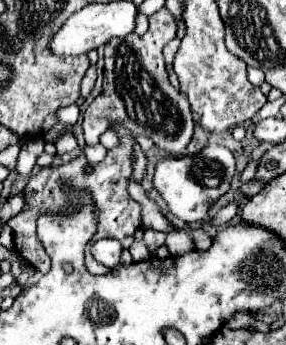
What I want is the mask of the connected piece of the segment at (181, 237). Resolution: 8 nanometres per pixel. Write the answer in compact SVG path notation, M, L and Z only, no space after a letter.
M183 230L167 234L165 244L169 246L171 256L179 256L179 254L185 254L187 250L193 250L193 248L195 248L195 246L193 246L193 240L191 240Z

